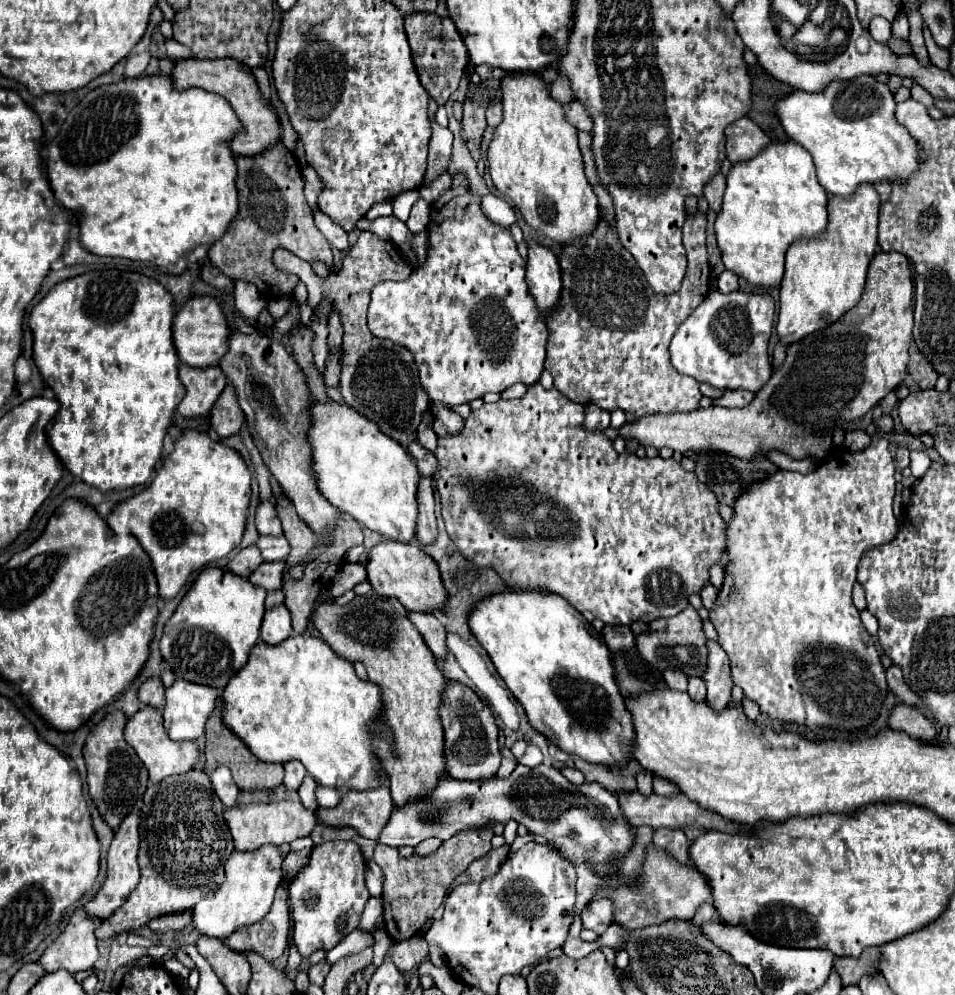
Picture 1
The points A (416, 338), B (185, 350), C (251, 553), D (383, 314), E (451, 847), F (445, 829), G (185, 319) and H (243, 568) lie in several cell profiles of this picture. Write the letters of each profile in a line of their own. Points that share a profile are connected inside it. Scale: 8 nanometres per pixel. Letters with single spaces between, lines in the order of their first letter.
A D
B G
C H
E
F

